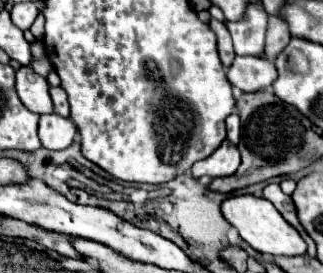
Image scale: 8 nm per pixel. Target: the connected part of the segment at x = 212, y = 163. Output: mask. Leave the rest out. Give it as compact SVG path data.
M223 140L221 146L211 156L195 162L195 166L191 168L191 174L193 174L193 178L229 176L229 174L235 174L239 164L241 164L241 154L239 154L237 146L231 144L229 140Z

